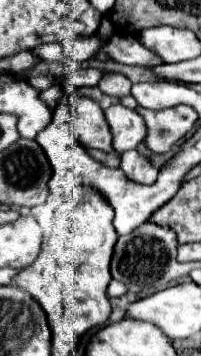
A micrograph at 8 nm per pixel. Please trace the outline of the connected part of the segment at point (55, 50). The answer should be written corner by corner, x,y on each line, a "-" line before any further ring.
40,45
40,47
34,47
32,53
46,61
46,63
52,63
52,61
60,61
62,59
62,47
60,45

